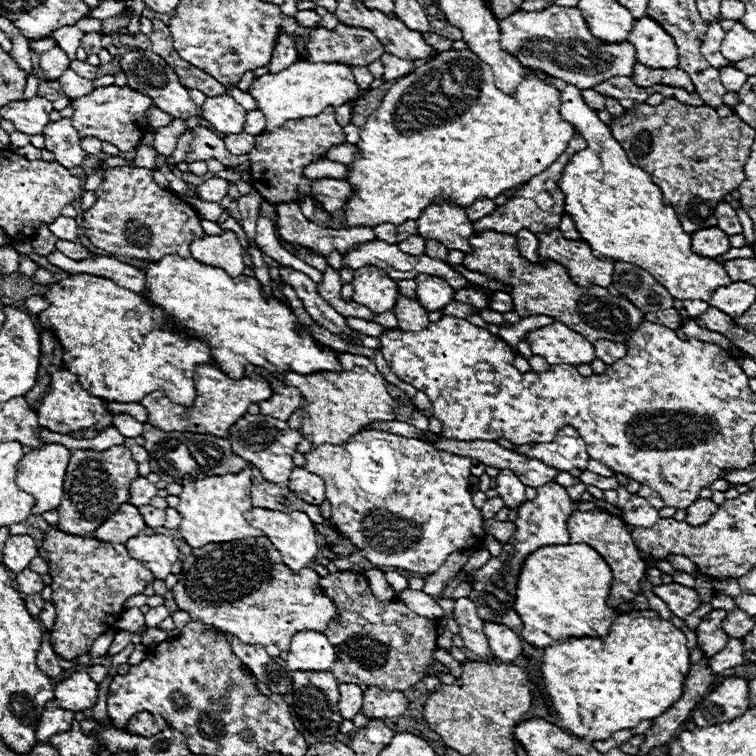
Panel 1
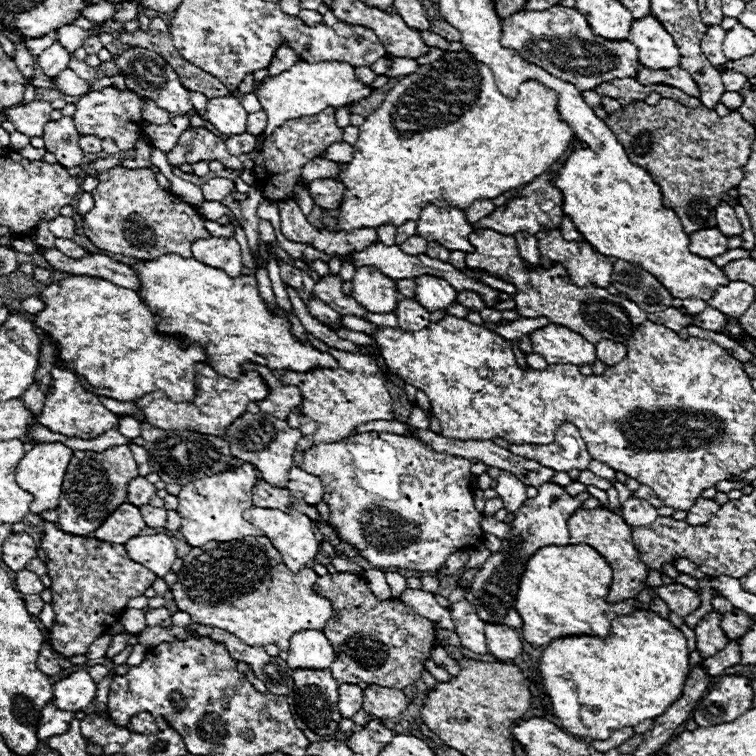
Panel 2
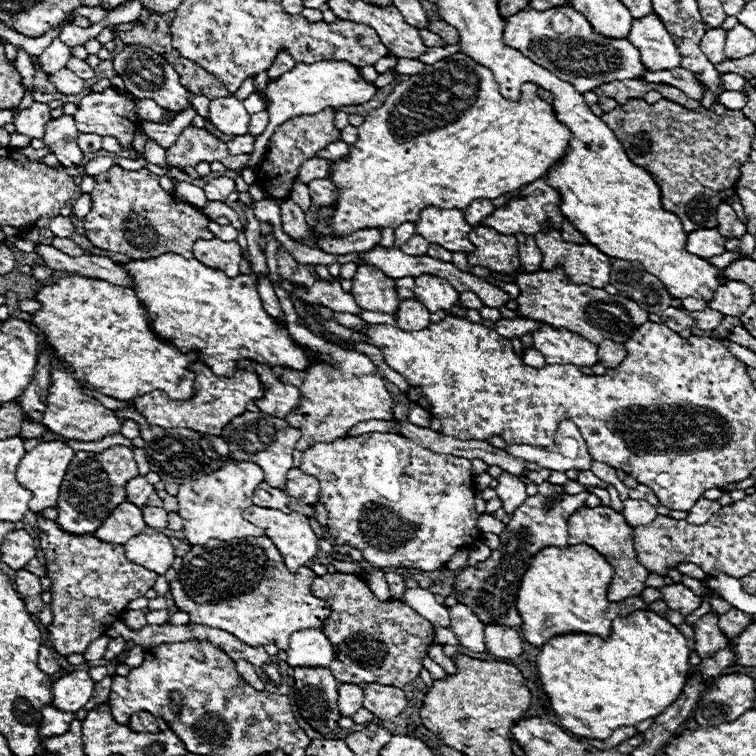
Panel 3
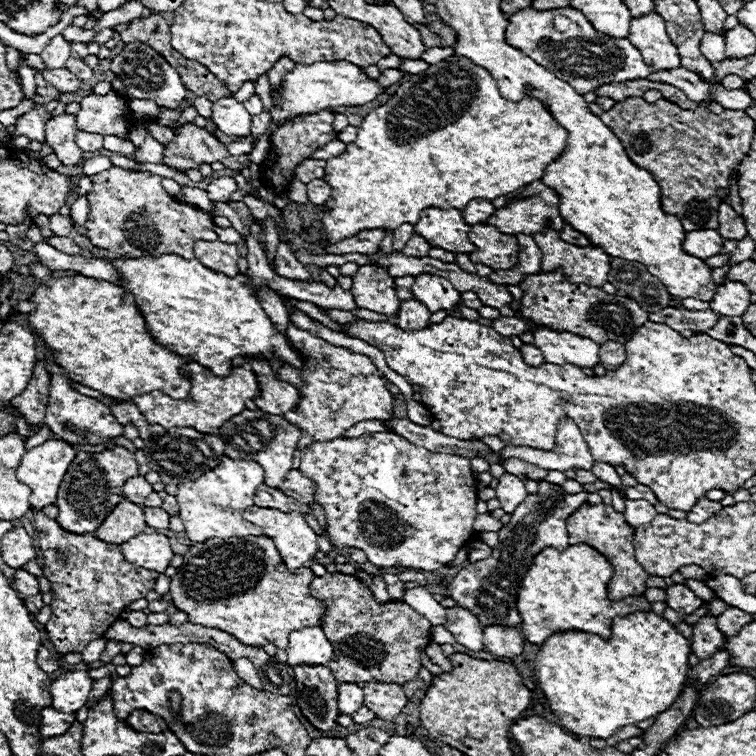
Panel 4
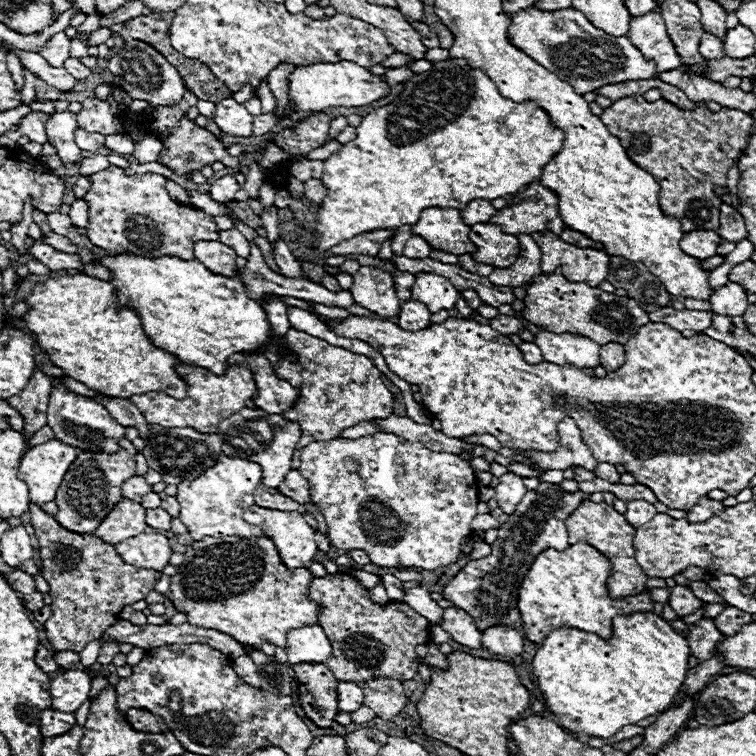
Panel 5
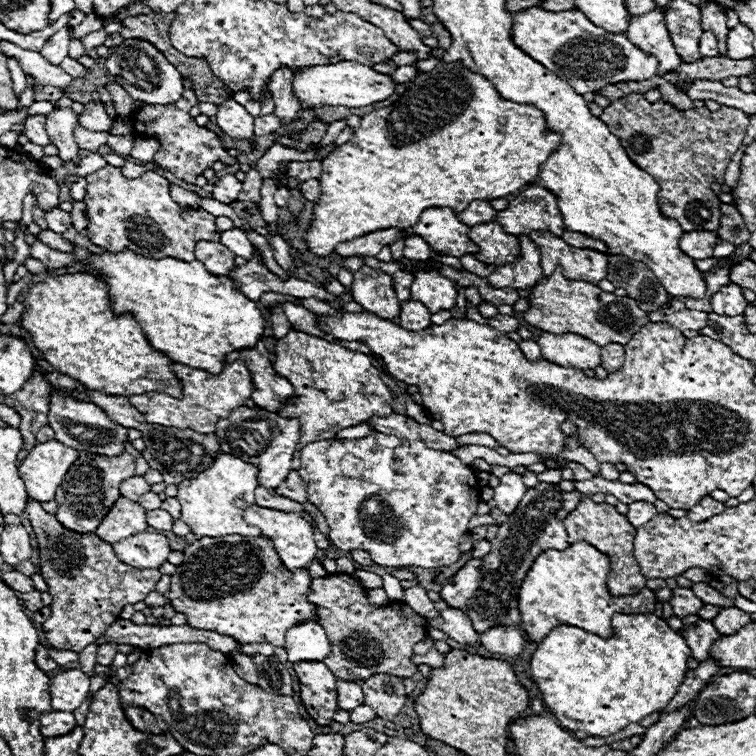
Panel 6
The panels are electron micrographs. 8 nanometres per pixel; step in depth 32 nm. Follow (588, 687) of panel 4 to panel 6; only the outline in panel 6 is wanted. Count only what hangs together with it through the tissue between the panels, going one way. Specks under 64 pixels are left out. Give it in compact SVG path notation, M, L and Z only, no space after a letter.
M614 614L612 626L614 636L610 638L600 638L574 626L554 628L532 656L532 678L544 696L544 704L558 718L562 728L586 736L612 736L628 724L638 724L642 718L662 712L684 682L690 648L666 620L656 614Z

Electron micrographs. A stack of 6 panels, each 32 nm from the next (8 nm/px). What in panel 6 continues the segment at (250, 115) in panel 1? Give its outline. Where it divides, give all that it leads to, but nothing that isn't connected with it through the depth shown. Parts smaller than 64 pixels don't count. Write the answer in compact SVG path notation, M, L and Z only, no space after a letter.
M266 114L266 116L256 116L254 118L254 134L256 136L264 136L264 134L272 134L280 128L280 120L274 114Z

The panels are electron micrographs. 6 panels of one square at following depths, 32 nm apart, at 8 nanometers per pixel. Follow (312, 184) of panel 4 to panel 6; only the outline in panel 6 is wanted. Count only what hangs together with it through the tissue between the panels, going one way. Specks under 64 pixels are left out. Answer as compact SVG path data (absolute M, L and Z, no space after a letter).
M314 178L302 182L302 194L304 194L306 200L310 200L310 202L318 202L318 200L320 200L320 194L322 194L320 182L314 180Z

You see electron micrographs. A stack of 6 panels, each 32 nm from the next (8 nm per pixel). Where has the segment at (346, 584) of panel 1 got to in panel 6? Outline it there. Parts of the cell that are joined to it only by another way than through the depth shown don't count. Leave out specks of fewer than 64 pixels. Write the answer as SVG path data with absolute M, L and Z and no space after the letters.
M348 574L314 578L310 584L308 600L316 604L316 620L326 628L326 636L332 644L332 652L324 664L336 678L358 682L374 674L410 678L416 672L416 664L412 662L412 648L428 636L428 622L410 606L404 602L390 602L386 606L370 604L368 592L356 578Z

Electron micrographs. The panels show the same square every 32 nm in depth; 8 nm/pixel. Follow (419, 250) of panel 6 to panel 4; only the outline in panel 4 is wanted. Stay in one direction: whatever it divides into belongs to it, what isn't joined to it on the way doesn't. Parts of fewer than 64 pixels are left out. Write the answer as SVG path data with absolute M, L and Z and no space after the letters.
M414 234L414 236L406 242L406 246L402 248L402 252L404 252L406 256L414 256L414 258L428 256L428 250L430 250L430 244L428 244L424 238L416 236L416 234Z

